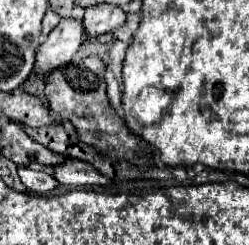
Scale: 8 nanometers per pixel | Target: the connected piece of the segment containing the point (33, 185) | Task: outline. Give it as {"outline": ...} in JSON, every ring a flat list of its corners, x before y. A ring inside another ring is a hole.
{"outline":[[19,167,19,179,21,179,23,185,27,187,27,191,39,193,39,195,49,193,53,187,59,185,59,183,53,179,53,175,49,175,47,171,33,171,33,169,29,169,29,167]]}

